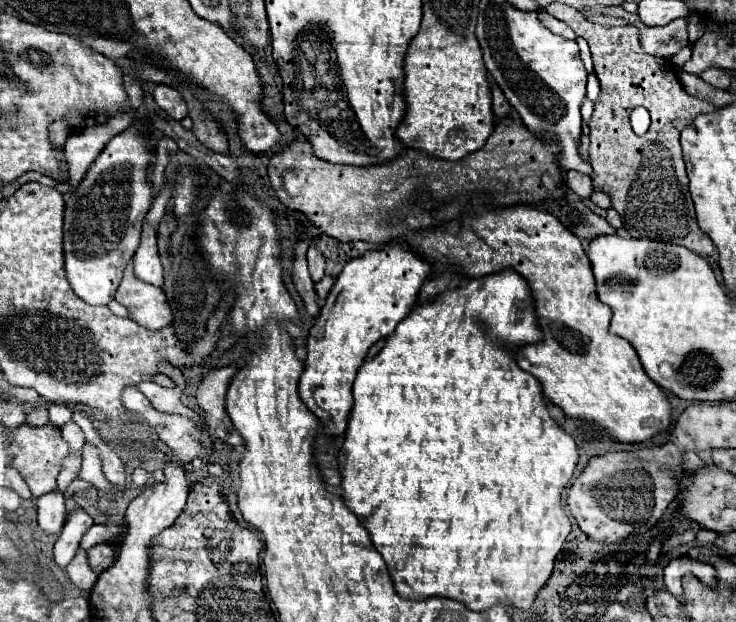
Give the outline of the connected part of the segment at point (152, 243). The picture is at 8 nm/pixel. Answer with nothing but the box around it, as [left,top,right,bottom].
[133,227,163,287]

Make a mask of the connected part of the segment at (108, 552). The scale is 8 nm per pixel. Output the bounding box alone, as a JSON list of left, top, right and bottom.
[87,545,115,573]

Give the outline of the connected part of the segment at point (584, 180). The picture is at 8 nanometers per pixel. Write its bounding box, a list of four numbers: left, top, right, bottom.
[565,171,591,199]

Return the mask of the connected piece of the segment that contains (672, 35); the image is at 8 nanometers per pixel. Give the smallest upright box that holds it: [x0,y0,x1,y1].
[639,17,689,59]

